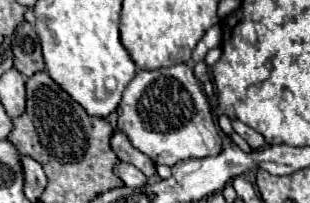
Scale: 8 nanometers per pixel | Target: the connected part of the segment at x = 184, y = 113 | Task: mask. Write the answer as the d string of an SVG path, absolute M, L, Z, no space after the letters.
M174 64L158 70L138 70L134 80L124 90L122 102L118 106L118 128L124 134L128 134L132 144L140 152L144 152L150 160L154 160L154 164L164 164L170 168L176 162L182 162L188 158L216 156L222 151L222 138L214 123L210 104L188 64Z

